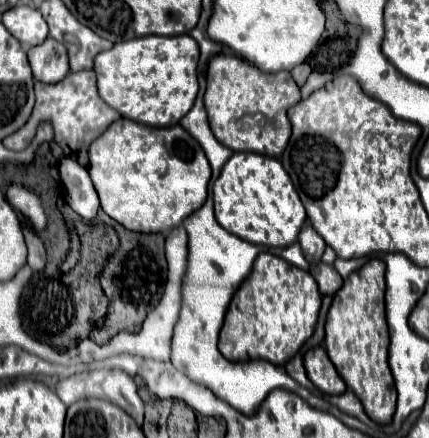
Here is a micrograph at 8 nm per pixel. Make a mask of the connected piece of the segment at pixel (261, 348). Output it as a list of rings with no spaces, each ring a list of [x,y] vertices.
[[[263,252],[253,272],[235,292],[221,328],[219,350],[231,362],[267,360],[283,366],[313,336],[321,308],[321,294],[313,276],[279,256]]]

